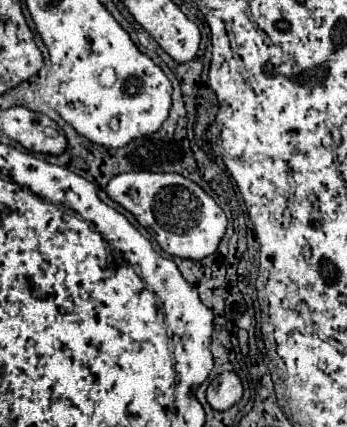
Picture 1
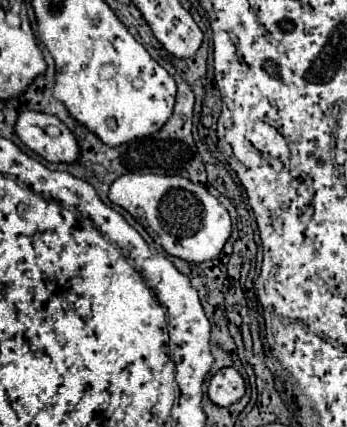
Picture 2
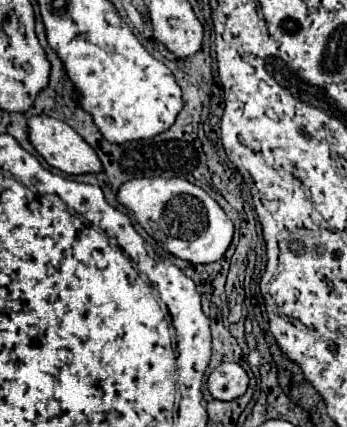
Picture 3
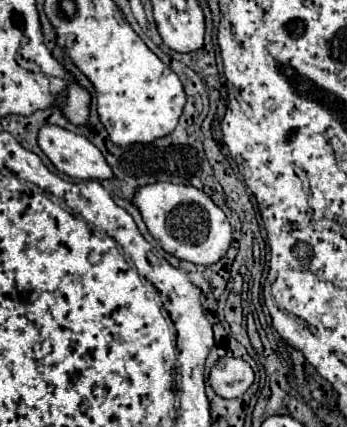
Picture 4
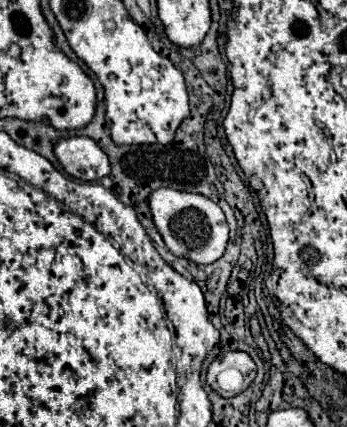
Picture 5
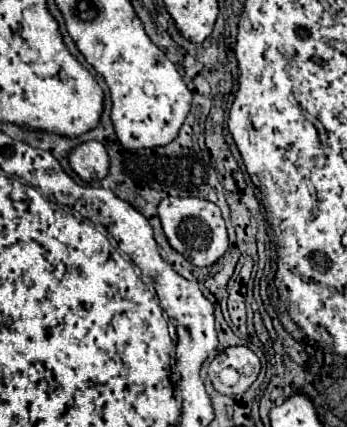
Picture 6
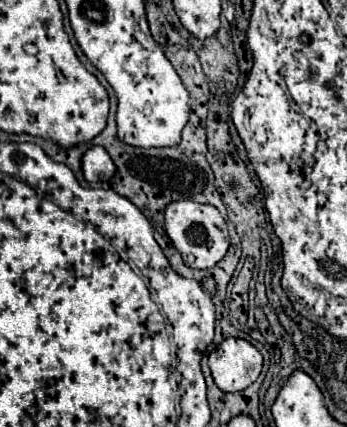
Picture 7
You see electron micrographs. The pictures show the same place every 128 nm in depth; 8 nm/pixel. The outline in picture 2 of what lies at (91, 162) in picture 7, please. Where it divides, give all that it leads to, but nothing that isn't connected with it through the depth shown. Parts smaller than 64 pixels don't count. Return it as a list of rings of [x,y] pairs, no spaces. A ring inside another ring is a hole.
[[[26,110],[16,122],[16,134],[32,152],[48,162],[76,164],[80,160],[76,138],[60,120],[56,120],[56,116]]]

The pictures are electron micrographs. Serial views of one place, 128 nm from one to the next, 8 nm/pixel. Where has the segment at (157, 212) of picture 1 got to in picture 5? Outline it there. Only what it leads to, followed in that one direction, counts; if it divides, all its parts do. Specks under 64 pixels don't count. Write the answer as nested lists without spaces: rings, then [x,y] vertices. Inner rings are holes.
[[[158,188],[148,198],[152,220],[174,256],[188,258],[196,264],[216,262],[229,243],[229,227],[222,208],[202,194],[188,194],[172,188]]]

